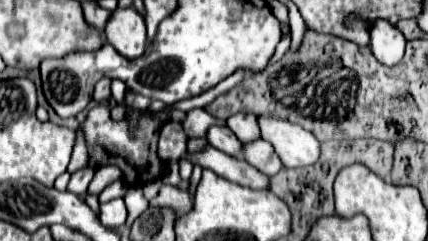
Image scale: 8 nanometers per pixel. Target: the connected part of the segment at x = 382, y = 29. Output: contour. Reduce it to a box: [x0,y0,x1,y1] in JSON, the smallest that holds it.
[369,20,407,66]

